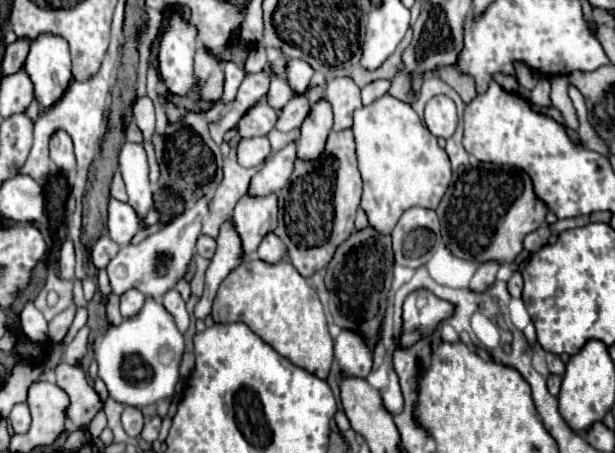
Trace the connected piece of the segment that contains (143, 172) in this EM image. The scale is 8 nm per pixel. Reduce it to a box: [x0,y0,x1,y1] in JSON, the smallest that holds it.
[119,143,153,217]

